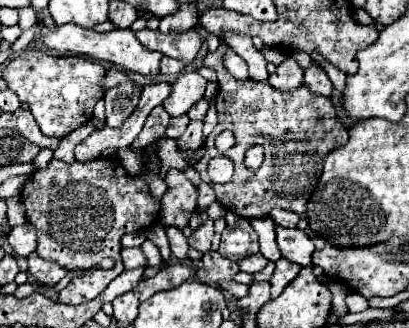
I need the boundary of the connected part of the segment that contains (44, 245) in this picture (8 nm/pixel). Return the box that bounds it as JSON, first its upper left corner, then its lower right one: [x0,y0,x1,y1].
[21,158,160,305]

